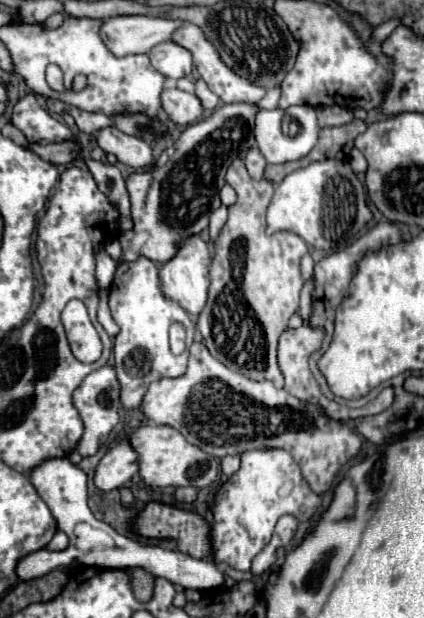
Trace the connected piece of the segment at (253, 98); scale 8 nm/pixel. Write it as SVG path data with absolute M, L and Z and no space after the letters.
M182 23L182 25L180 25L180 31L176 31L176 35L172 35L172 41L192 53L194 67L196 67L198 75L206 81L206 85L210 87L210 91L216 93L224 103L256 103L256 101L260 101L260 99L264 97L266 89L256 87L256 85L252 85L250 81L242 79L240 75L236 75L232 69L228 69L228 67L220 61L220 57L218 57L214 45L204 37L204 33L202 33L196 25L192 25L192 23Z

